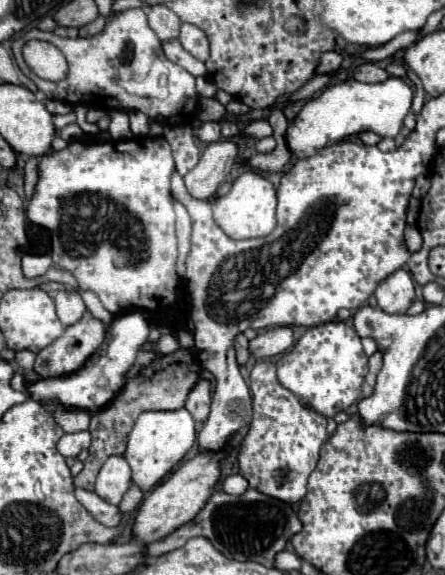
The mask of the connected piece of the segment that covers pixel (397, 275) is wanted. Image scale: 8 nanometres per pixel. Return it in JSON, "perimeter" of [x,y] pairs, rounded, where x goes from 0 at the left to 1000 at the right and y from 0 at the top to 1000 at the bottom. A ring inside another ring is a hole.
{"perimeter":[[[892,468],[888,475],[879,475],[879,482],[870,482],[870,489],[856,489],[843,503],[847,530],[865,544],[910,544],[928,527],[928,517],[928,485],[910,468]]]}

